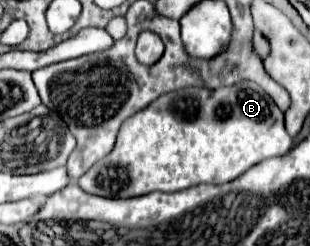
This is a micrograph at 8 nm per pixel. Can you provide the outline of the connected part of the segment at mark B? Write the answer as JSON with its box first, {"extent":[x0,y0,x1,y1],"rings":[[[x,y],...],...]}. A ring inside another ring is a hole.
{"extent":[78,83,292,197],"rings":[[[238,83],[234,87],[220,87],[218,91],[210,91],[210,89],[202,89],[202,87],[186,87],[174,93],[166,93],[160,99],[156,99],[154,103],[150,103],[150,107],[138,111],[136,115],[132,115],[130,119],[126,119],[120,127],[114,151],[110,155],[106,155],[106,159],[100,159],[98,163],[94,163],[94,167],[90,167],[90,171],[86,171],[80,179],[78,185],[92,195],[100,195],[100,197],[140,197],[152,191],[164,191],[164,193],[174,193],[174,191],[182,191],[200,183],[228,183],[234,181],[238,175],[242,175],[244,171],[248,171],[252,165],[268,159],[268,157],[278,157],[284,155],[292,149],[292,137],[288,135],[288,131],[284,129],[284,113],[278,109],[278,105],[272,101],[272,97],[256,83]]]}

